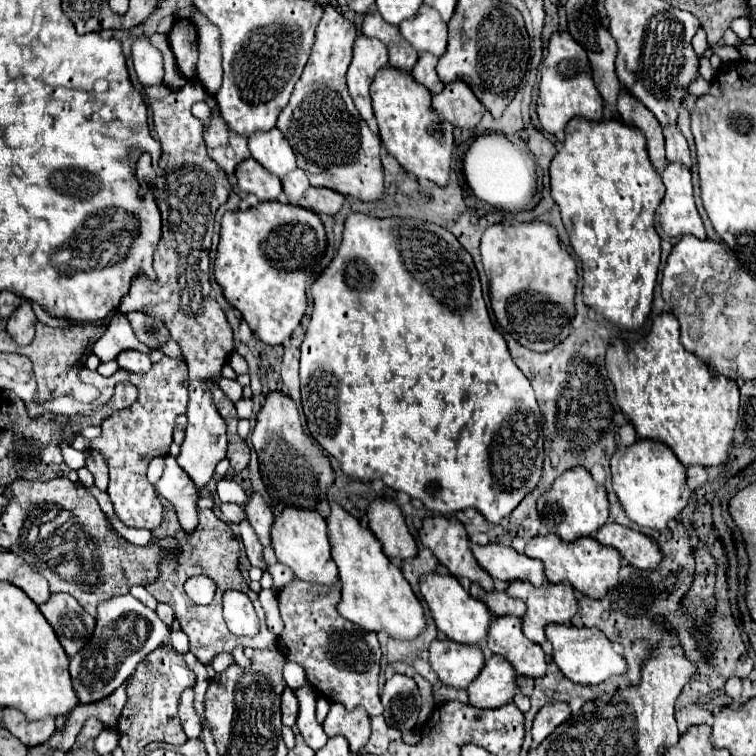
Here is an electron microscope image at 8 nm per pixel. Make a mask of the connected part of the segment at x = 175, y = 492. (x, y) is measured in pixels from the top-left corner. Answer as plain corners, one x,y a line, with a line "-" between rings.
173,455
165,457
165,471
159,483
155,485
157,491
161,493
163,499
167,499
177,513
177,519
181,523
181,529
185,533
193,533
197,529
197,501
199,501
199,491
189,479
189,475
177,465

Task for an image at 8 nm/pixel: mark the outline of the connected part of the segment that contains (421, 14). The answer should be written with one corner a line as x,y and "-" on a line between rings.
423,3
421,9
417,9
417,15
413,15
407,21
401,21
399,25
401,35
419,51
429,51
437,57
441,57
447,49
447,23
441,19
437,9

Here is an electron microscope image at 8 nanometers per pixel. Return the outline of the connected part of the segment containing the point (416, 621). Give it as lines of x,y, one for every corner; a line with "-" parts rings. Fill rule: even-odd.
331,503
327,531
341,579
341,601
337,605
339,615
365,631
385,631
393,639
415,639
419,633
423,633
423,607
401,569
381,551
379,539
369,529
361,527
361,523
339,503

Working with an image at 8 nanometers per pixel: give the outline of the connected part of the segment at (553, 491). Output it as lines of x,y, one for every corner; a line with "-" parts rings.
573,467
567,473
559,475
551,489
537,499
537,511
541,515
543,529
559,535
563,541
575,541
579,537
593,537
597,529
609,517
607,491
603,485
595,483
591,473
585,467

